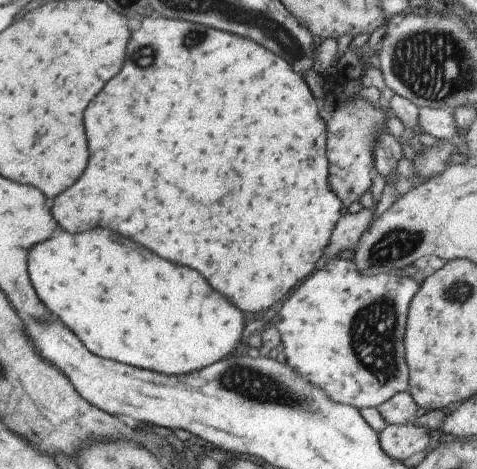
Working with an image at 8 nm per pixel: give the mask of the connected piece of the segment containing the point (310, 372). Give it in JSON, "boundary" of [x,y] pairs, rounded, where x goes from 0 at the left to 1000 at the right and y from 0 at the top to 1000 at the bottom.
{"boundary":[[[717,550],[700,552],[692,567],[683,561],[675,571],[669,571],[658,588],[635,601],[610,631],[606,631],[593,648],[591,661],[587,661],[585,684],[579,695],[591,706],[593,736],[597,740],[597,755],[602,759],[604,776],[612,778],[612,785],[621,787],[621,793],[631,795],[635,804],[650,810],[654,821],[660,821],[669,829],[677,829],[686,844],[696,855],[719,864],[738,864],[751,874],[790,870],[803,857],[818,853],[822,844],[843,834],[857,832],[857,785],[851,768],[847,768],[847,733],[843,733],[843,721],[847,721],[847,695],[853,689],[853,670],[857,648],[864,633],[878,616],[878,606],[862,593],[834,591],[826,580],[790,584],[780,588],[776,584],[759,584],[744,569],[742,557],[723,554]]]}

